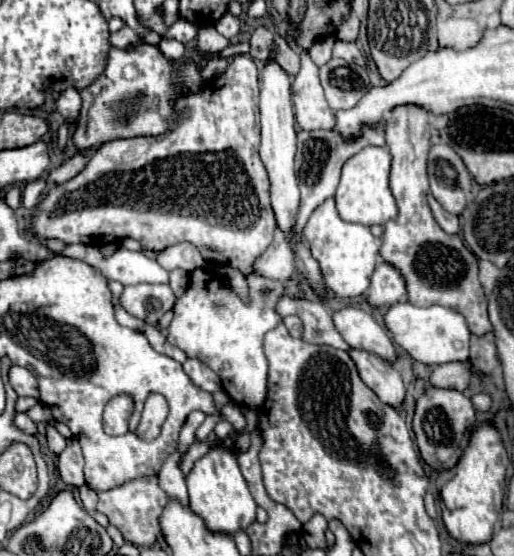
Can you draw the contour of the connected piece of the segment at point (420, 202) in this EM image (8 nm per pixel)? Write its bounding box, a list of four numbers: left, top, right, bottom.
[380,106,492,336]

